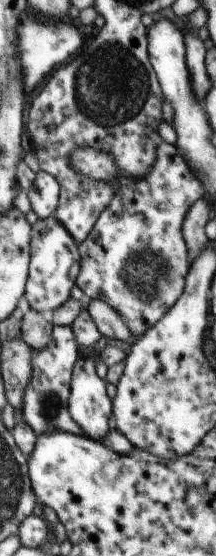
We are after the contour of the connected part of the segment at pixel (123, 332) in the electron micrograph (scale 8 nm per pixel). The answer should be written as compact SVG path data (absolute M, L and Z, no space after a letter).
M87 300L85 310L93 320L95 328L99 328L101 336L115 340L127 340L131 336L129 326L123 322L123 318L103 300Z

